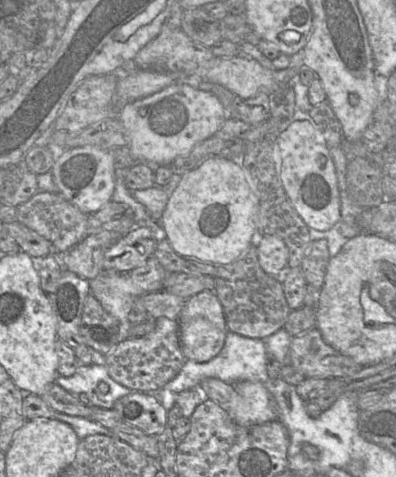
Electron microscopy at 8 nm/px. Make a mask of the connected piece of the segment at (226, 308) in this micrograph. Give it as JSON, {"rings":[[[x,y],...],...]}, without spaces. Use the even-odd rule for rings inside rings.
{"rings":[[[252,243],[238,260],[217,265],[213,292],[222,304],[228,331],[244,337],[262,339],[285,327],[290,308],[282,283],[261,268],[257,247]]]}

